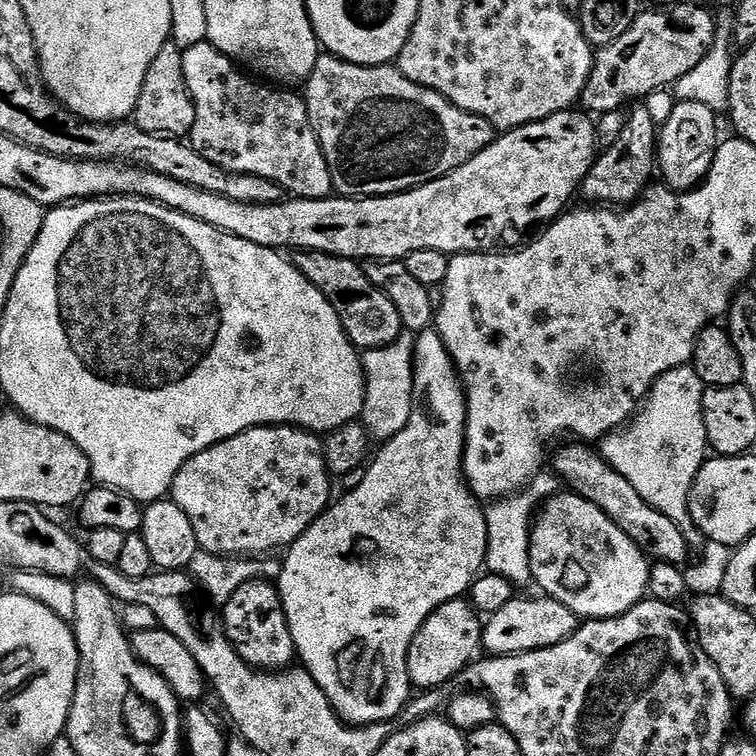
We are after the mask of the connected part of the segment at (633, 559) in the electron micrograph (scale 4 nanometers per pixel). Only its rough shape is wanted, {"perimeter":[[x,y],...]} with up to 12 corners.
{"perimeter":[[587,495],[530,532],[532,579],[579,618],[645,599],[650,560]]}

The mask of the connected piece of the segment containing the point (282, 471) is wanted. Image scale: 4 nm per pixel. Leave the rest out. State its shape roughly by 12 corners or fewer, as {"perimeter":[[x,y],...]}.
{"perimeter":[[295,426],[185,462],[170,496],[199,547],[291,546],[330,504]]}

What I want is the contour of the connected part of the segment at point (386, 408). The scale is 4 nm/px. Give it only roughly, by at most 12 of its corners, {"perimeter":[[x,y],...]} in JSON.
{"perimeter":[[416,336],[362,356],[362,420],[396,436],[414,414]]}

